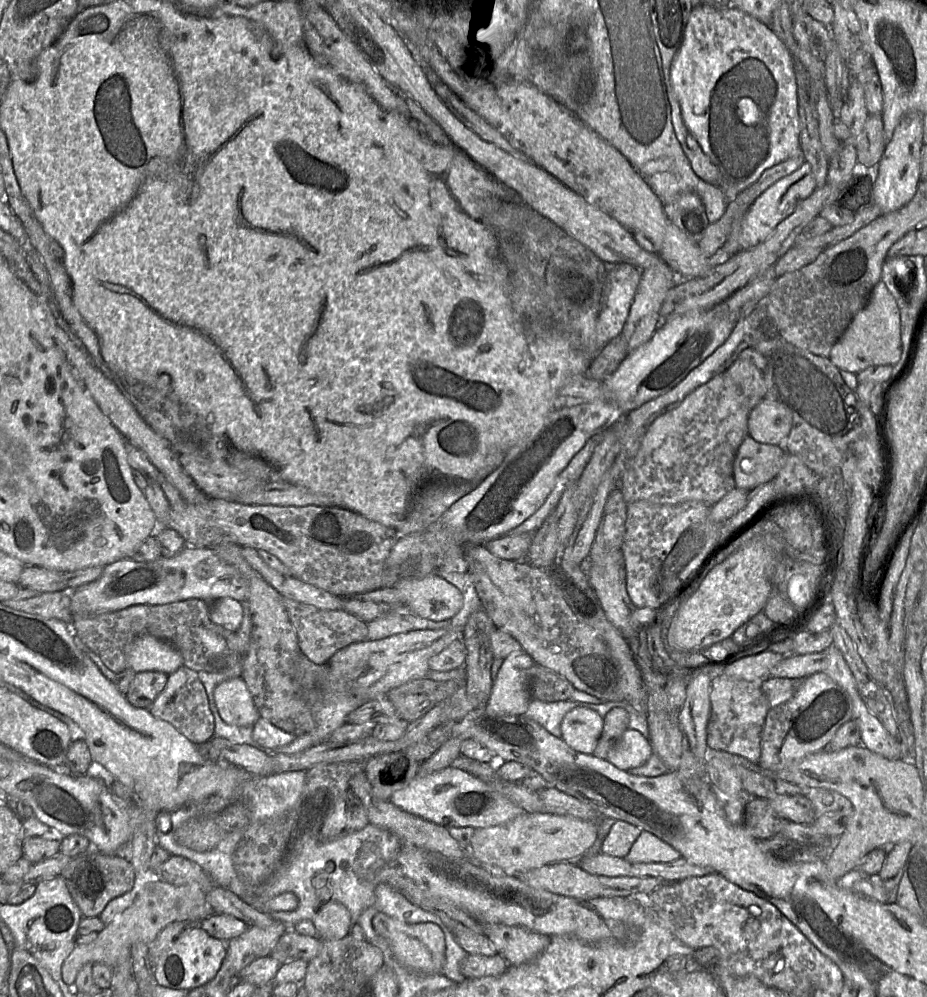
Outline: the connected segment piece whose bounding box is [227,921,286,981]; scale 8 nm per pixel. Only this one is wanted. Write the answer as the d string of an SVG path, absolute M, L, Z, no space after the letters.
M280 921L266 928L250 925L242 935L228 942L227 961L235 981L250 963L271 954L285 928Z

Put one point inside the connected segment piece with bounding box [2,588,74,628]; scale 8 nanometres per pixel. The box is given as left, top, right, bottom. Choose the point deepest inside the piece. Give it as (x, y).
(57, 604)

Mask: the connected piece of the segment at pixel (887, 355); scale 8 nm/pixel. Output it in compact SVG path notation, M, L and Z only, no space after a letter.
M879 281L866 306L860 310L834 344L828 359L839 369L857 374L870 367L895 366L902 357L901 318L897 303L887 287Z

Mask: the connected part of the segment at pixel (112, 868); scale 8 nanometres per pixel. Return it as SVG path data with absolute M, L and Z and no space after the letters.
M88 851L73 857L60 876L83 917L98 917L112 899L130 891L136 880L134 868L123 853L104 854L98 851Z

